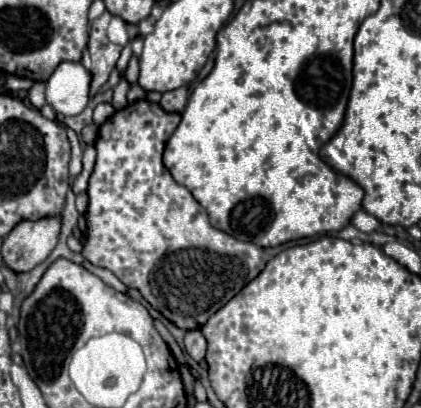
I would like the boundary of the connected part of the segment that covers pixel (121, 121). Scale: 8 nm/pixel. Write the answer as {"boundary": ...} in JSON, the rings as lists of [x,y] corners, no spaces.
{"boundary":[[[139,100],[115,112],[105,124],[99,126],[99,138],[95,142],[97,162],[87,188],[87,238],[81,254],[91,264],[111,270],[125,286],[137,288],[143,298],[175,326],[179,326],[179,312],[191,316],[197,326],[203,326],[209,316],[213,316],[221,306],[225,306],[225,302],[229,302],[229,298],[249,284],[267,262],[263,248],[257,244],[241,242],[223,230],[213,228],[203,206],[187,188],[177,184],[163,166],[163,148],[177,130],[179,122],[181,114],[171,114],[159,104]]]}

